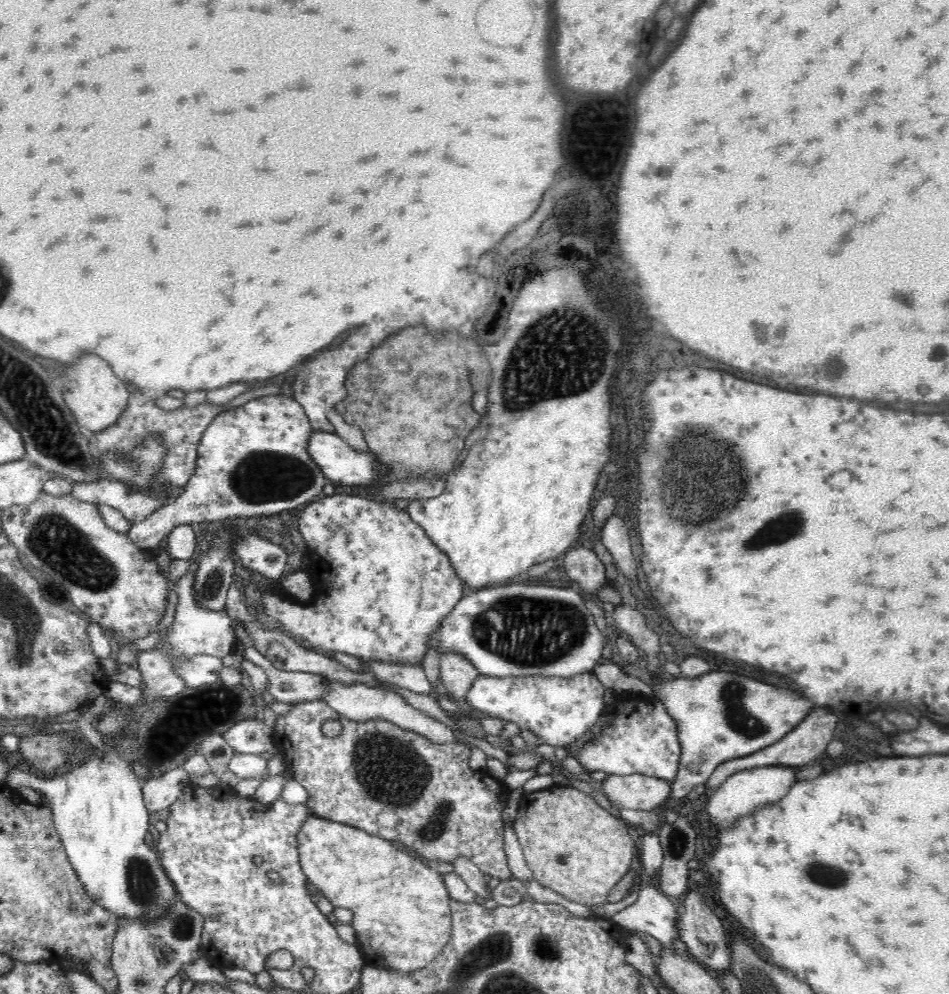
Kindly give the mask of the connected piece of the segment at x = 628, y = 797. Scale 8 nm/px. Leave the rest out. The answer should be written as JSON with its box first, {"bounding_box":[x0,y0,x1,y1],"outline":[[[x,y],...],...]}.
{"bounding_box":[601,774,672,811],"outline":[[[608,774],[601,783],[603,794],[608,797],[613,809],[628,808],[628,810],[657,811],[672,795],[672,783],[644,774],[630,774],[626,777],[621,774]]]}

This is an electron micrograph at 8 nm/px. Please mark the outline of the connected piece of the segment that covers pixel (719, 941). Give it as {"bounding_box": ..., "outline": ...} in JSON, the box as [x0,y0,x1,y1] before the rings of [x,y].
{"bounding_box":[677,890,731,976],"outline":[[[700,890],[687,892],[681,907],[677,927],[679,938],[686,944],[689,956],[718,976],[730,970],[731,952],[729,951],[729,945],[727,945],[724,928],[720,918],[712,912],[709,905],[706,905],[706,901],[700,895]]]}

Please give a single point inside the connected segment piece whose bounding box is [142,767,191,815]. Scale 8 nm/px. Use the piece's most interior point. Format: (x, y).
(159, 794)

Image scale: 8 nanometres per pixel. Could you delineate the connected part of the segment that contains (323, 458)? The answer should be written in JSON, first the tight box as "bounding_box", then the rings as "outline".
{"bounding_box":[308,430,393,486],"outline":[[[315,430],[308,443],[308,454],[316,462],[316,465],[322,469],[324,477],[333,484],[346,486],[359,484],[376,485],[382,484],[382,482],[393,476],[380,468],[380,464],[376,461],[374,454],[356,451],[354,447],[350,447],[338,434],[322,433]]]}

